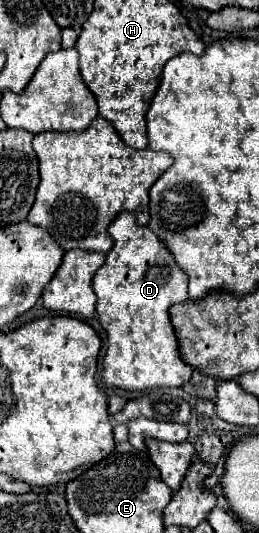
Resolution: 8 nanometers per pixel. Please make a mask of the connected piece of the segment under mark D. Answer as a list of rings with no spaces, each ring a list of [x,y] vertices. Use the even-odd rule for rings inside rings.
[[[121,212],[109,224],[109,234],[115,244],[107,252],[105,264],[93,276],[97,318],[107,332],[103,382],[109,388],[127,392],[179,388],[191,380],[193,368],[179,358],[169,308],[187,300],[187,276],[163,242],[147,226],[139,226],[133,214]]]

